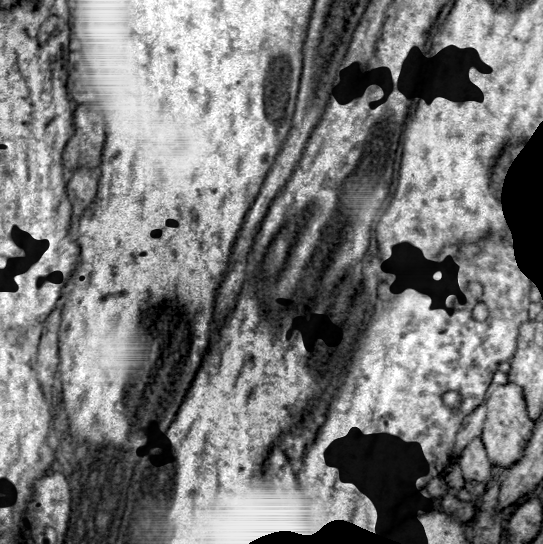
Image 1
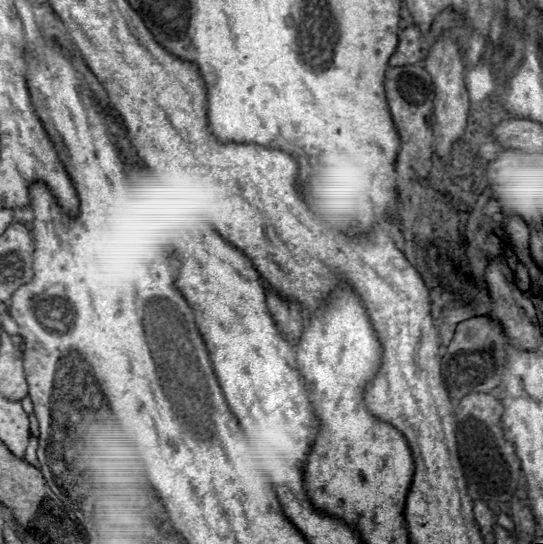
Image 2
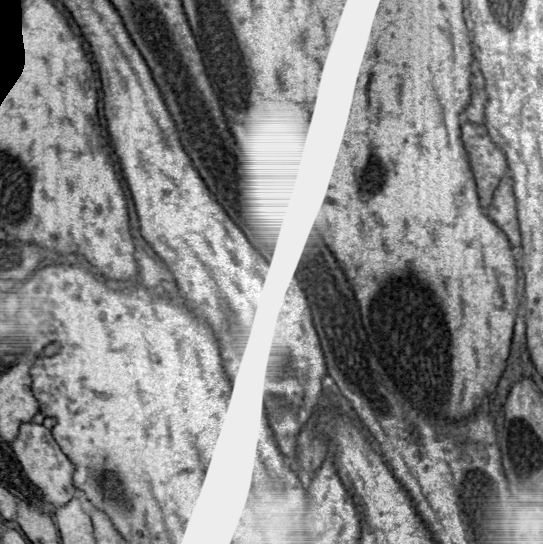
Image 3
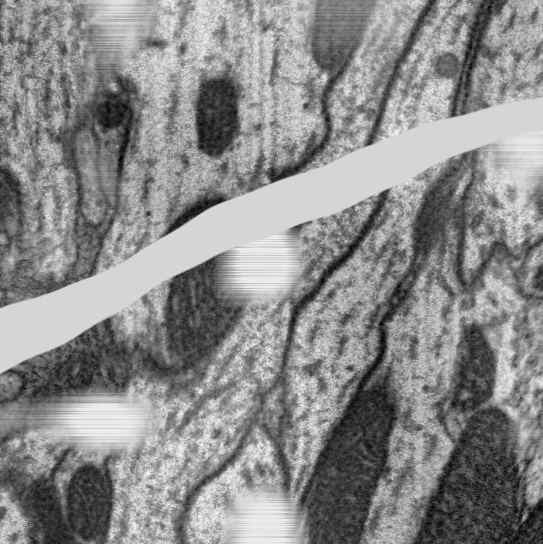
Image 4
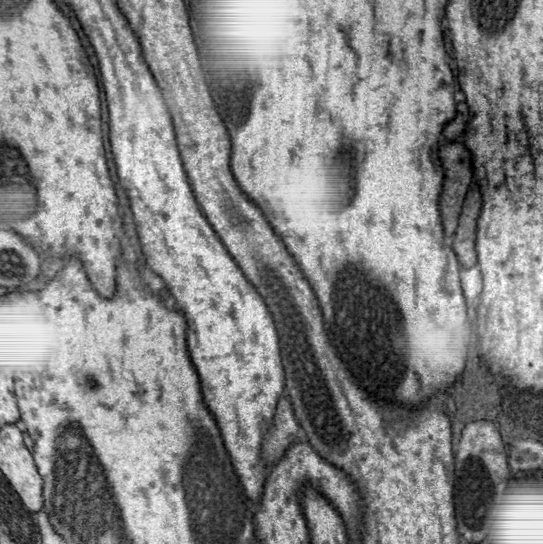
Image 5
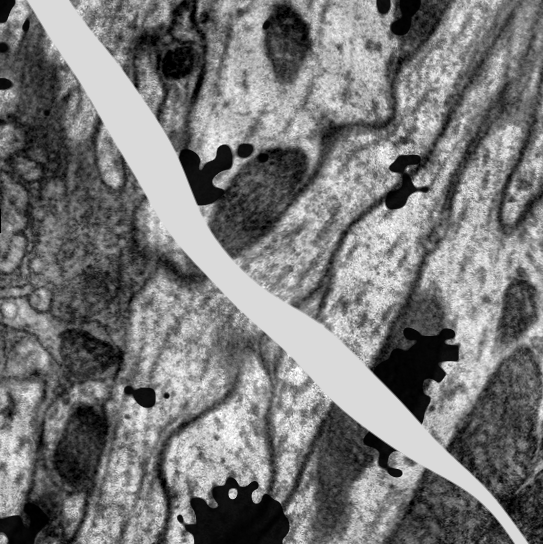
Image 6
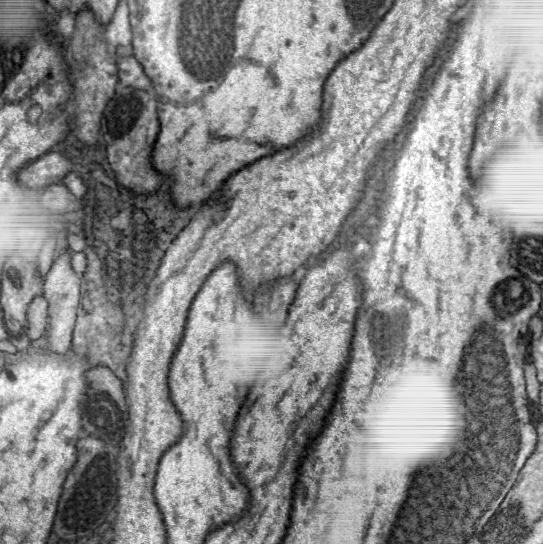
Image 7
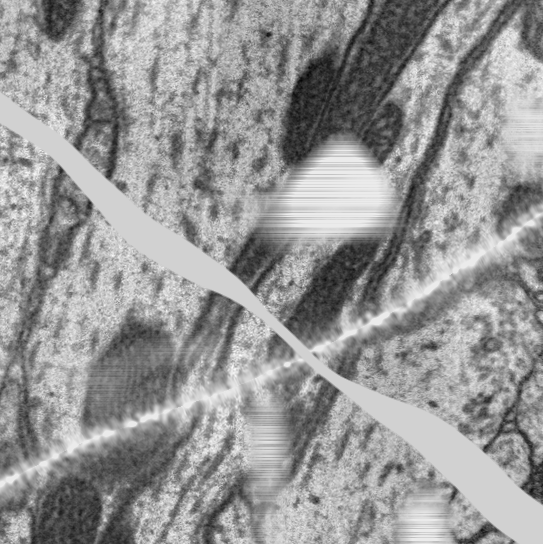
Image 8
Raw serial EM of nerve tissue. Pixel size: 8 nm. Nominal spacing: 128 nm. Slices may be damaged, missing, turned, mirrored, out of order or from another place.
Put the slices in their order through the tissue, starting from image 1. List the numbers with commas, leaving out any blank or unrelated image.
1, 8, 3, 5, 4, 6, 2, 7

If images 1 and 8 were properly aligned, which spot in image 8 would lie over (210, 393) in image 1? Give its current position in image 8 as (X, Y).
(187, 446)

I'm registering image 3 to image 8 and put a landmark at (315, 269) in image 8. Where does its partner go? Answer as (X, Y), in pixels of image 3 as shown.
(218, 252)

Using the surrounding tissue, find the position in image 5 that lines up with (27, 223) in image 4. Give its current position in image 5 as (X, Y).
(534, 255)

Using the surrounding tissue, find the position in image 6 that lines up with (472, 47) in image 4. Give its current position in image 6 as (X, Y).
(536, 53)

